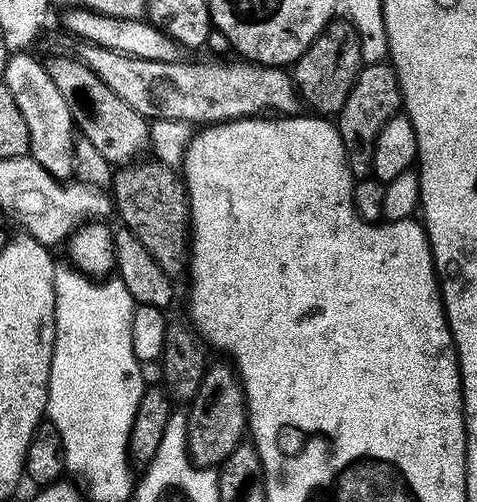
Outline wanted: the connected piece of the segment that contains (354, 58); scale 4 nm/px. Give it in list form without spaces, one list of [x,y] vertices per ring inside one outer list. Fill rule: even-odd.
[[[334,19],[317,35],[315,42],[291,66],[291,75],[304,107],[325,118],[336,117],[341,111],[355,78],[362,70],[361,35],[348,19]],[[341,19],[341,20],[340,20]],[[314,108],[314,109],[313,109]]]

